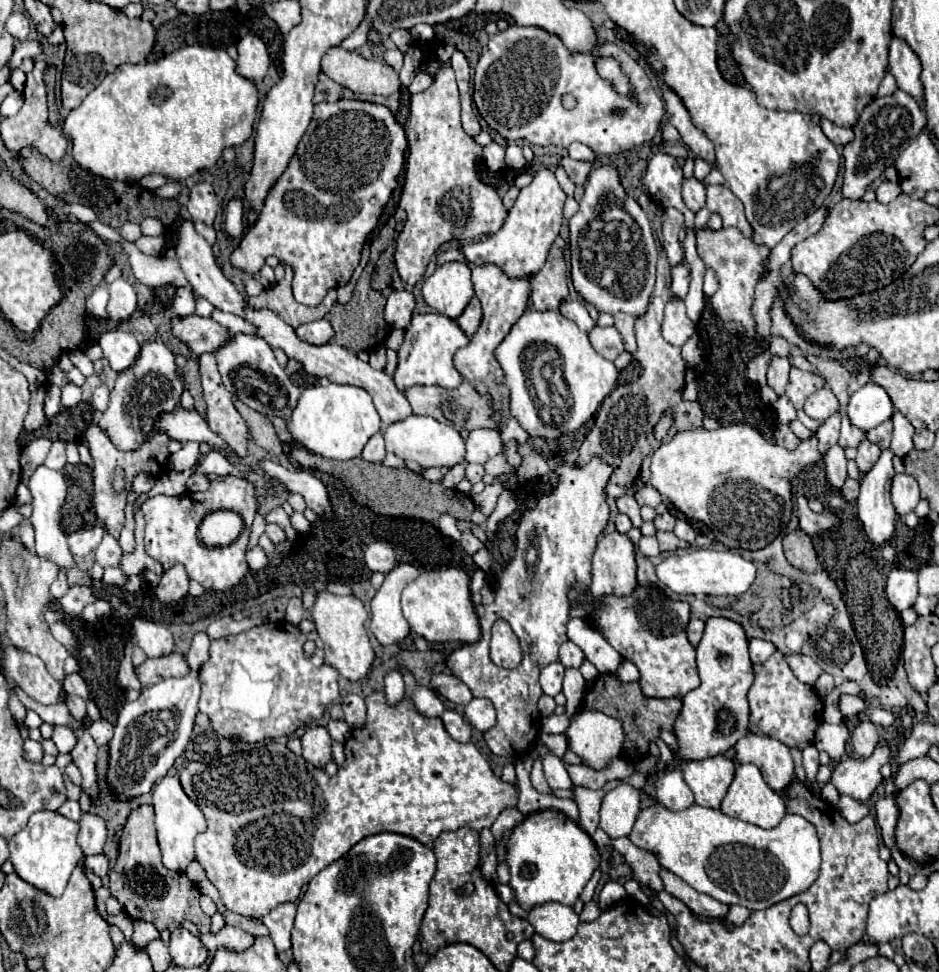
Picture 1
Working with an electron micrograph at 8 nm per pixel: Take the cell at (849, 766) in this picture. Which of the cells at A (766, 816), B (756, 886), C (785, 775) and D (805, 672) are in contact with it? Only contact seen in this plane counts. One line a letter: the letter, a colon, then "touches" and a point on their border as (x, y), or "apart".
A: apart
B: apart
C: apart
D: apart

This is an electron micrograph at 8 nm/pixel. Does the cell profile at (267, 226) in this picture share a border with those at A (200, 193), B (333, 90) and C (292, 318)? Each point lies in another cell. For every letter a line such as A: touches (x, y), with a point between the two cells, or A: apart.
A: apart
B: touches (328, 101)
C: touches (293, 294)

